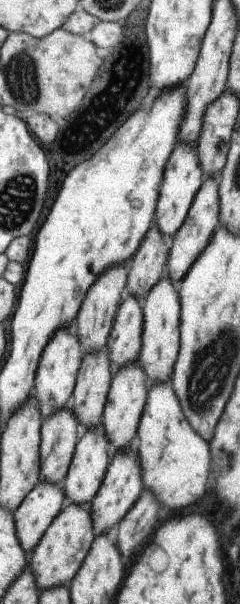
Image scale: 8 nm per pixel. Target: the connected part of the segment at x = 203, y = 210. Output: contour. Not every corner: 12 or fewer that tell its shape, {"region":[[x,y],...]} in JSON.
{"region":[[216,176],[204,177],[168,240],[165,277],[181,281],[219,227]]}

